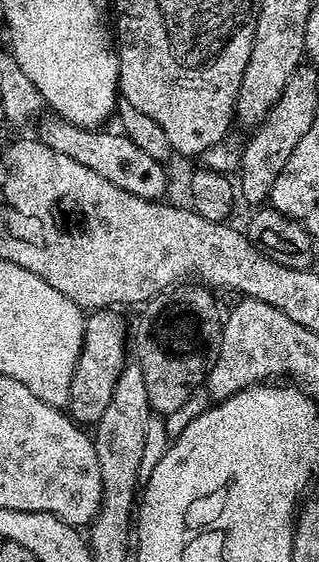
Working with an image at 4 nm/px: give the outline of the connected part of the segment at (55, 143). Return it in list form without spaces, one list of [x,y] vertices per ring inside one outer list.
[[[46,113],[37,120],[36,138],[48,149],[56,149],[56,153],[64,153],[64,157],[72,157],[72,161],[80,161],[92,173],[100,173],[104,181],[112,181],[112,185],[120,185],[128,193],[136,197],[144,197],[155,201],[161,200],[166,191],[166,171],[161,162],[148,153],[142,152],[128,137],[117,130],[91,129],[89,127],[77,127],[69,123],[67,119],[61,119],[59,115]]]

